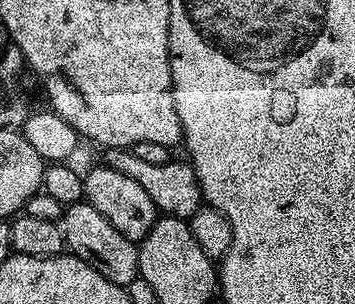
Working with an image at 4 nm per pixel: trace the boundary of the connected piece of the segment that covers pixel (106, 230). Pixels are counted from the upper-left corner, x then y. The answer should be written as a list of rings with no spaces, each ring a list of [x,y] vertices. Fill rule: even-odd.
[[[86,202],[78,204],[68,204],[64,207],[61,217],[61,227],[63,230],[63,243],[66,251],[72,256],[81,258],[81,262],[89,262],[97,274],[109,278],[109,282],[122,284],[124,286],[132,284],[139,275],[139,249],[136,241],[125,238],[105,214],[93,210],[93,206]]]

